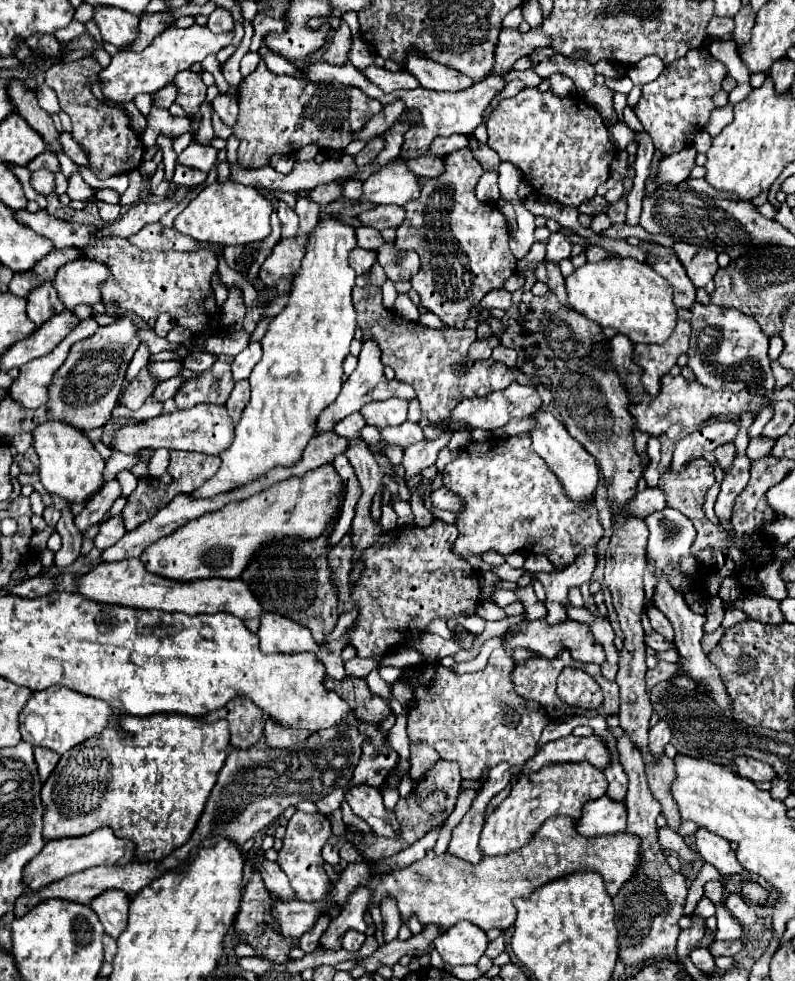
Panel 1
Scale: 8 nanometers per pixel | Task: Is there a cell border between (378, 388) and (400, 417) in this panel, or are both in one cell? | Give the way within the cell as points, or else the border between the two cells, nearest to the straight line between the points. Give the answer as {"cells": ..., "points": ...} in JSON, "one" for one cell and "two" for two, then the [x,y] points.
{"cells":"two","points":[[360,412],[362,407],[365,407],[368,403],[371,403],[372,401],[385,401],[386,399],[391,398],[409,400]]}

